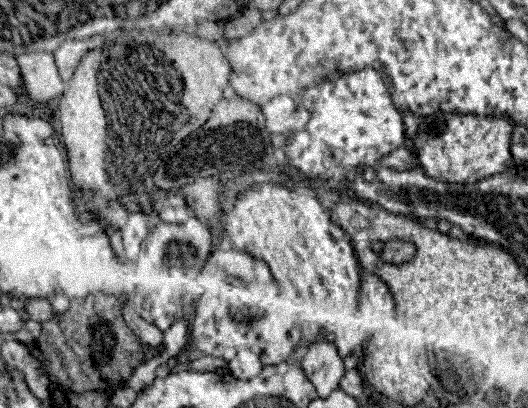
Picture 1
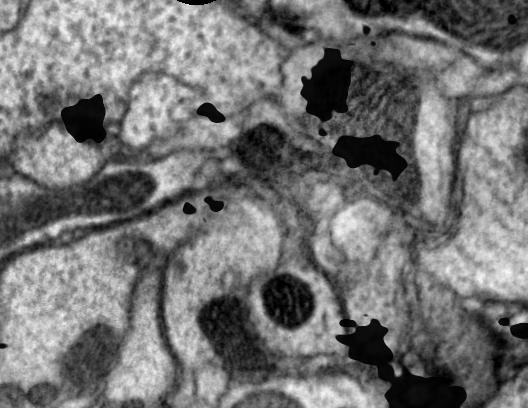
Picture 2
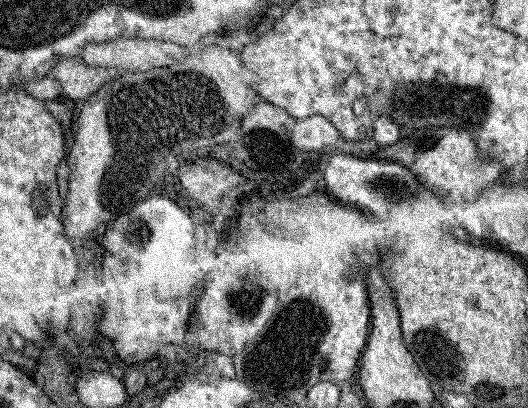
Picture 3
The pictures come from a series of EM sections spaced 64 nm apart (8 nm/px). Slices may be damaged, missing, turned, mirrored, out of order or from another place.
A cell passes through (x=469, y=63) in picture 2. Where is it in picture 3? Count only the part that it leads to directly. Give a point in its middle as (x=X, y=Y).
(x=80, y=80)

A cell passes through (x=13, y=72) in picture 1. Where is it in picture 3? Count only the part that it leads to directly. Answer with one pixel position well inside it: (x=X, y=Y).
(x=48, y=89)

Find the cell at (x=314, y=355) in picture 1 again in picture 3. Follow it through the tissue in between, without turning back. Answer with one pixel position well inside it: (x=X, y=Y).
(x=322, y=397)

